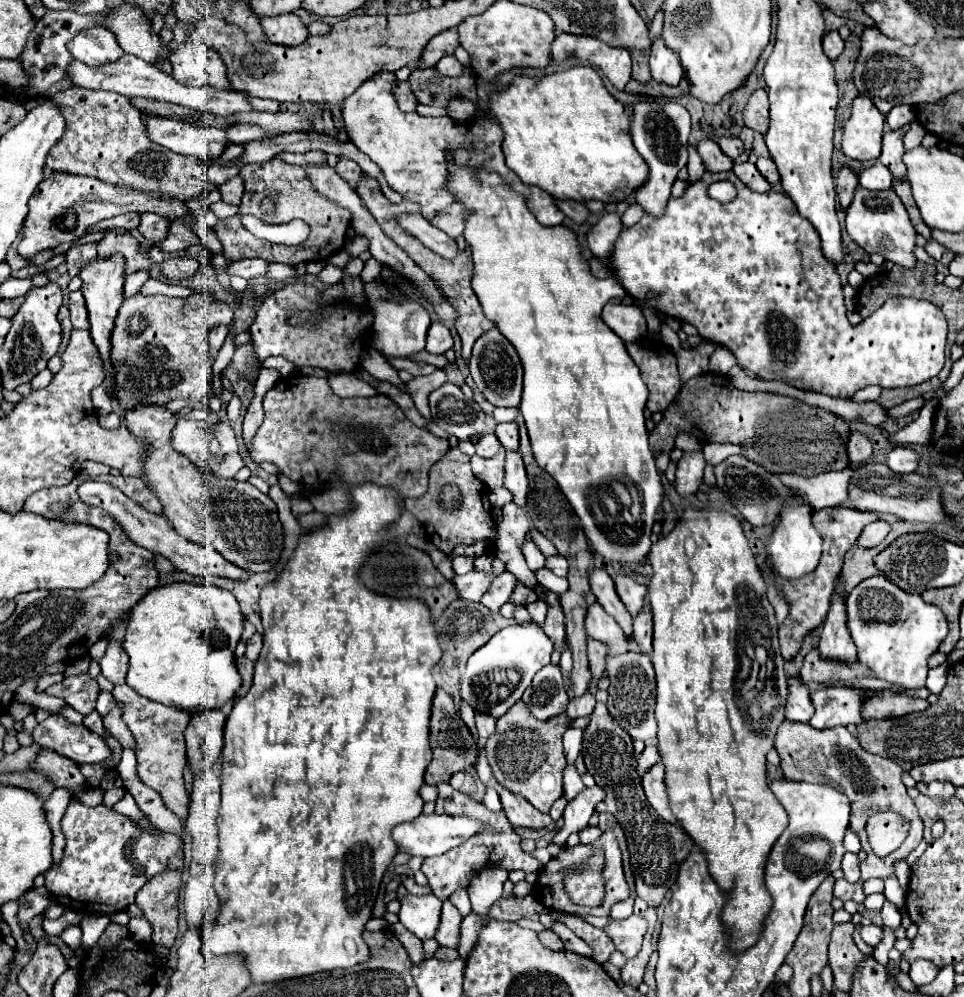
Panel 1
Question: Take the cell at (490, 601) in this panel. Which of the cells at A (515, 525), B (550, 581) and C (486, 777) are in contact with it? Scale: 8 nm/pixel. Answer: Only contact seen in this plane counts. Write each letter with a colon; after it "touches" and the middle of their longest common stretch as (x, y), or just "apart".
A: touches (513, 574)
B: apart
C: apart

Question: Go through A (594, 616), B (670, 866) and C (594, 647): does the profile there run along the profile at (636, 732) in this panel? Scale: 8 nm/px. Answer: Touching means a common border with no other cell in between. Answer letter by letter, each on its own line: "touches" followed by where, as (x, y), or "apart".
A: touches (617, 654)
B: touches (617, 722)
C: touches (604, 665)

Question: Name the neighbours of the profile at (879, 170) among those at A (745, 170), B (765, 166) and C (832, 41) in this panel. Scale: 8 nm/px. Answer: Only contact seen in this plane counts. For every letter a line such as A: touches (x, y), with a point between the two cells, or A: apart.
A: apart
B: apart
C: apart

